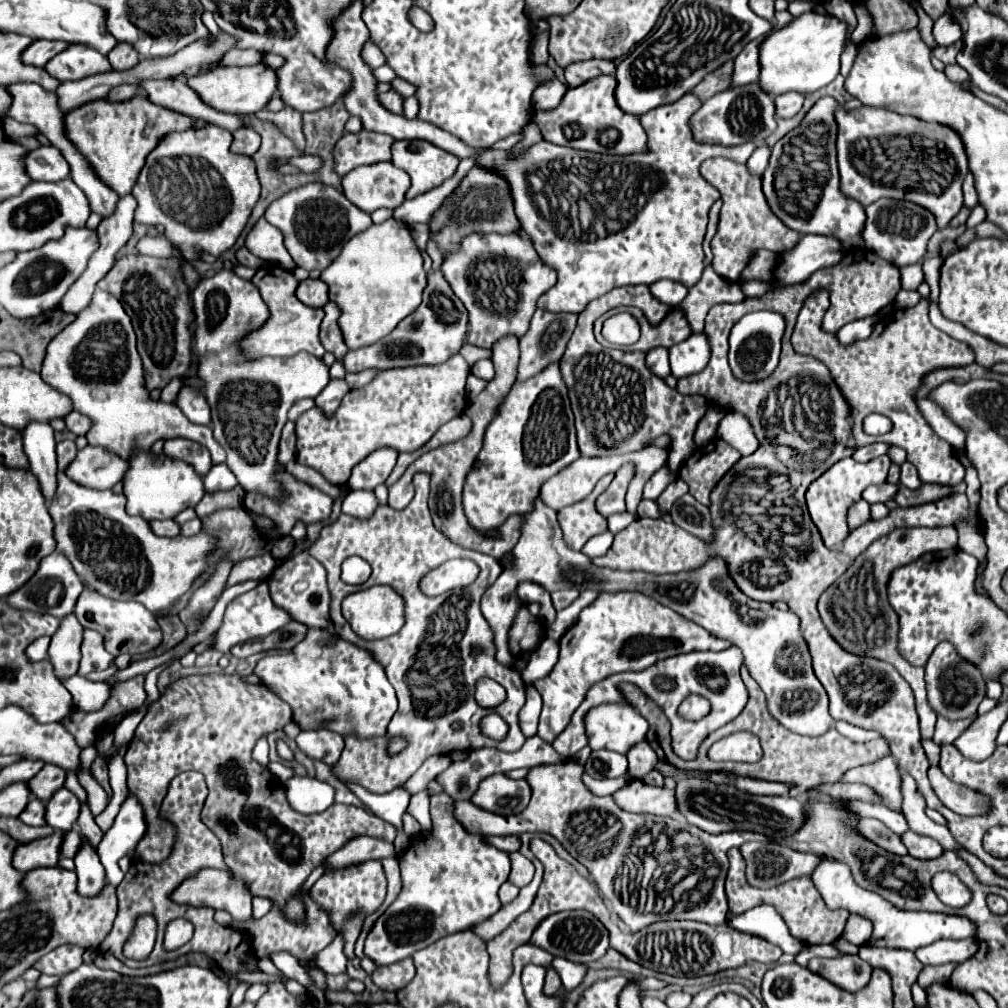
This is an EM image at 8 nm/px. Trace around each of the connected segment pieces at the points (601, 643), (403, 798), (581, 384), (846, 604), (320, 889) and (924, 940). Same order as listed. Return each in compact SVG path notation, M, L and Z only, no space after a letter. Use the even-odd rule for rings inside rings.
M623 590L619 594L599 594L593 604L585 606L577 622L561 636L559 646L561 654L559 662L555 664L555 670L551 670L549 676L539 678L539 682L533 682L533 686L543 698L543 712L539 718L537 734L549 744L569 724L571 714L595 682L617 672L645 670L663 658L693 650L725 650L731 646L731 642L709 634L699 624L675 614L673 610L669 610L661 602L655 602L647 594ZM637 638L673 642L633 642Z
M347 784L347 786L349 786L351 792L355 792L361 798L361 802L375 816L379 816L381 820L385 820L385 822L389 822L391 826L397 828L397 838L395 838L393 844L395 844L395 850L401 850L407 844L407 838L409 838L403 832L403 814L405 814L405 810L409 806L411 796L403 788L395 788L395 790L387 792L387 794L375 796L375 794L369 794L367 790L363 790L361 786L353 786L353 784Z
M619 286L611 292L595 298L579 314L577 328L567 344L567 350L559 362L563 382L569 390L571 408L575 414L577 442L583 456L609 456L631 452L647 446L653 438L661 434L671 436L666 464L671 472L677 472L681 464L695 450L693 432L697 422L707 410L707 400L703 396L683 396L669 388L663 380L651 374L645 366L643 352L623 352L603 348L593 336L593 322L607 310L615 306L637 306L645 312L647 320L653 324L661 322L669 312L667 304L655 300L649 286Z
M965 468L964 481L967 483L967 498L970 505L970 517L967 520L958 522L955 527L895 528L891 534L885 534L883 538L875 540L863 554L859 554L855 558L855 562L843 572L843 576L837 582L833 582L821 594L819 606L817 606L823 624L827 626L829 634L835 638L835 642L839 642L839 646L843 646L851 654L879 658L879 660L889 662L889 664L893 664L897 668L897 672L909 682L909 686L915 692L917 714L919 714L919 722L921 722L921 736L923 738L931 738L931 734L935 730L933 740L937 744L951 744L971 724L971 720L975 716L967 718L967 720L957 720L957 722L951 722L951 720L945 720L945 718L939 716L937 726L935 726L937 714L927 704L927 692L925 692L925 680L923 680L925 670L911 666L897 652L899 622L897 622L897 614L893 612L893 608L887 602L885 584L889 580L889 574L895 568L905 566L905 564L917 560L921 554L933 552L933 550L945 550L945 548L958 546L958 548L971 554L971 556L975 556L979 562L987 560L987 544L983 542L983 532L981 532L981 526L979 526L979 516L977 516L981 484L975 468Z
M369 860L369 862L357 864L357 866L349 866L349 868L325 874L313 884L313 902L319 904L321 908L325 908L325 912L329 914L329 918L333 922L333 928L343 936L345 956L349 960L355 958L353 948L361 934L365 918L369 914L373 914L385 900L385 886L387 886L385 874L383 874L381 862L377 862L377 860ZM365 874L367 874L369 882L365 882Z
M823 860L817 870L811 876L815 888L823 896L825 904L829 908L847 908L849 912L857 912L873 922L873 934L869 938L871 946L885 946L885 948L903 948L903 950L917 950L921 946L927 946L941 938L973 938L977 934L977 926L963 916L947 916L937 912L913 912L913 910L899 910L897 906L891 906L891 902L883 900L879 894L871 890L863 890L853 878L851 870L843 862L835 860Z

